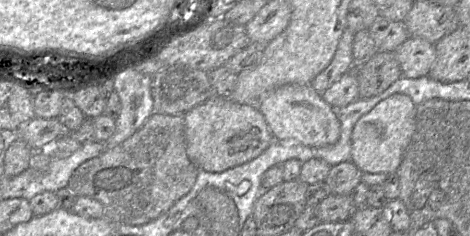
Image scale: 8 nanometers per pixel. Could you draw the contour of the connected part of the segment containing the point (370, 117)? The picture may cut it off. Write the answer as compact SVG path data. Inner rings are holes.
M393 94L361 116L351 133L351 162L363 173L396 173L415 130L416 105L406 94Z

